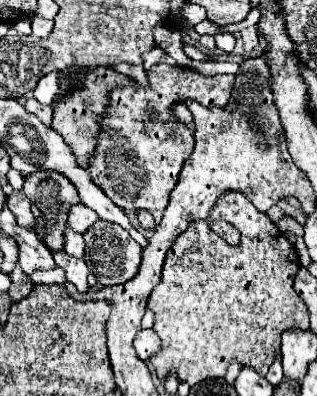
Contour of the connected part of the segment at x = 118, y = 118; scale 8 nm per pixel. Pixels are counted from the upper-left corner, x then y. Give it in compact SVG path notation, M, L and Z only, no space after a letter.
M156 64L150 72L150 88L124 86L110 94L110 106L102 118L102 134L98 138L96 154L90 158L90 176L104 194L120 208L134 210L164 210L168 196L178 182L178 174L186 156L194 150L192 132L174 118L170 106L192 98L202 106L224 106L230 98L234 74L202 76L190 68Z

